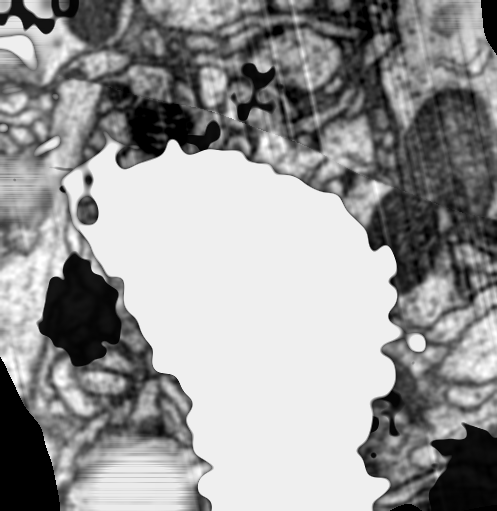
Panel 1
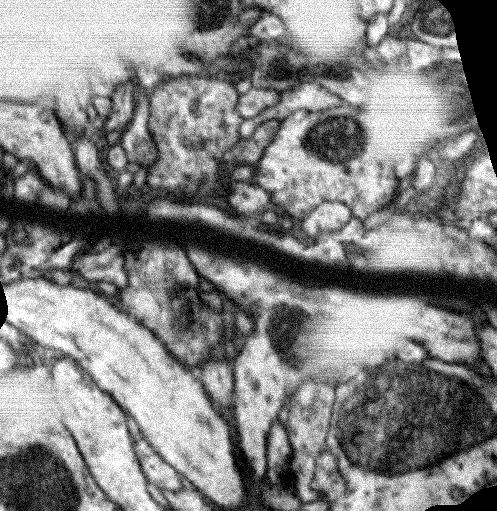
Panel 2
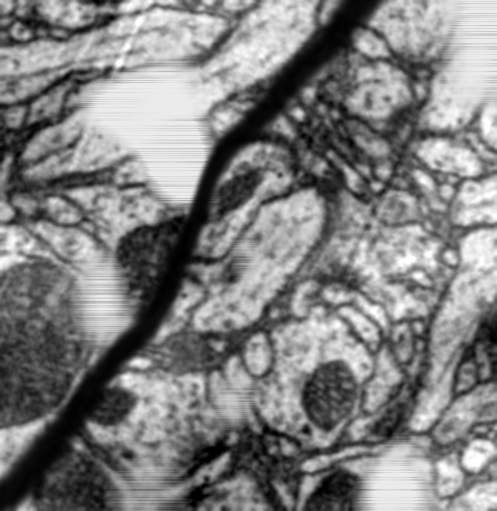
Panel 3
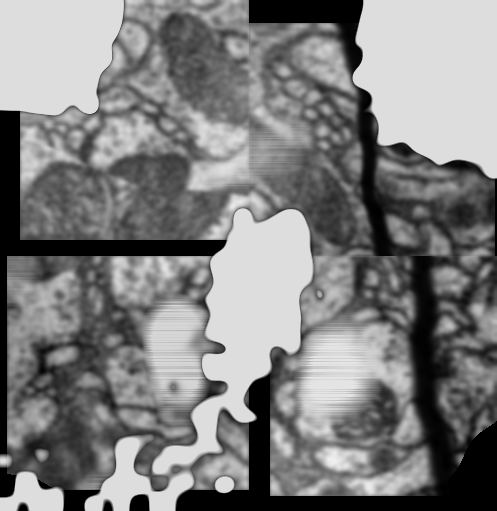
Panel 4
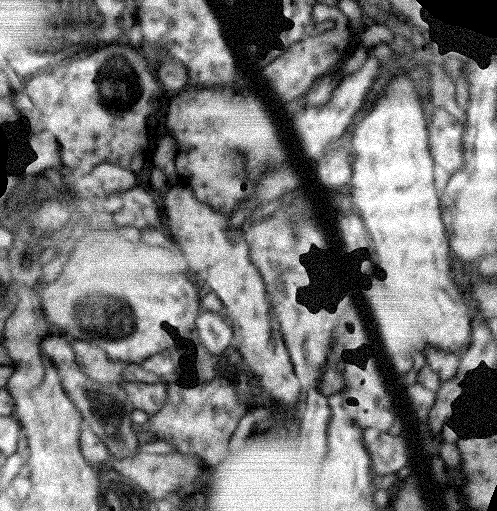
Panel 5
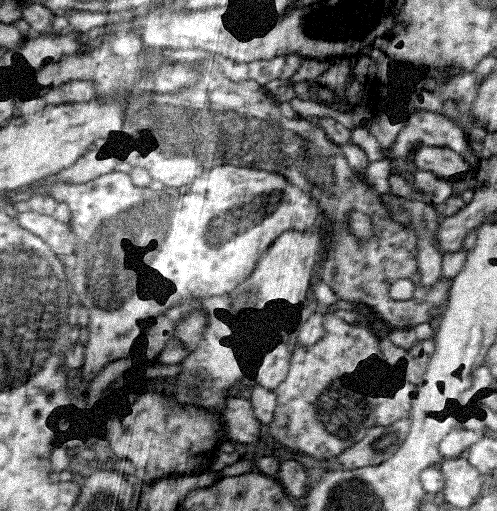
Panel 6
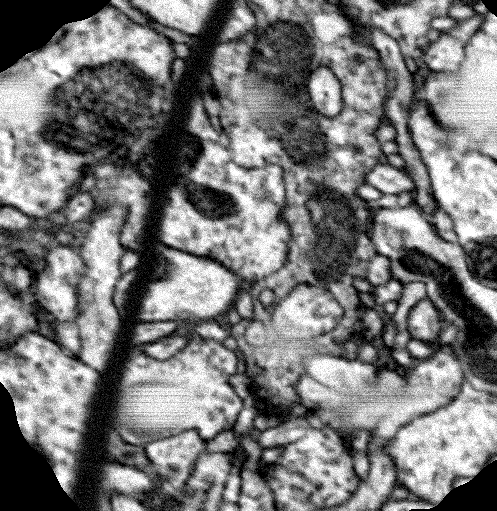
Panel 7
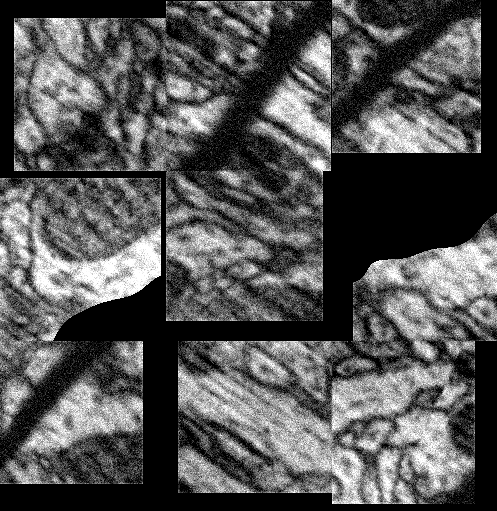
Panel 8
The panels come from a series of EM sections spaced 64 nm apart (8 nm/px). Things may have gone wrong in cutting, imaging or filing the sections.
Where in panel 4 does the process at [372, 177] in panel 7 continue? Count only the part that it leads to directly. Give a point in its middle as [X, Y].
[322, 129]

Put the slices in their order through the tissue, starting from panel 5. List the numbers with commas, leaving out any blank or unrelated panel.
5, 2, 3, 8, 6, 1, 4, 7

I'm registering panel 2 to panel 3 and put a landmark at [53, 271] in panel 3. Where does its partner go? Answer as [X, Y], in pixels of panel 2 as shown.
[343, 429]

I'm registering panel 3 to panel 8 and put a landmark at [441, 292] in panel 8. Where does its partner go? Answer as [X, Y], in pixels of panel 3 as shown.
[484, 235]

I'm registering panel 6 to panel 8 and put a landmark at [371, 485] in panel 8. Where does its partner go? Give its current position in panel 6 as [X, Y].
[382, 321]

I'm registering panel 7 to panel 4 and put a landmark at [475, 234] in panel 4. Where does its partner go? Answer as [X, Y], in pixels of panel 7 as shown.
[485, 379]

